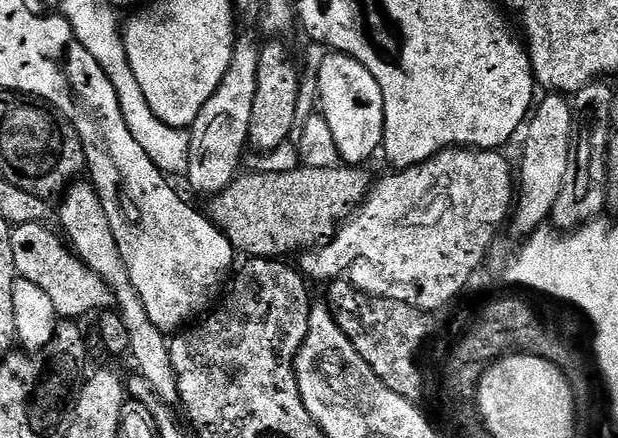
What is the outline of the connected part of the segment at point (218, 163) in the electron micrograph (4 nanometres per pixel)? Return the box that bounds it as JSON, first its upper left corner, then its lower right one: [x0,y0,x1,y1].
[184,36,261,197]

